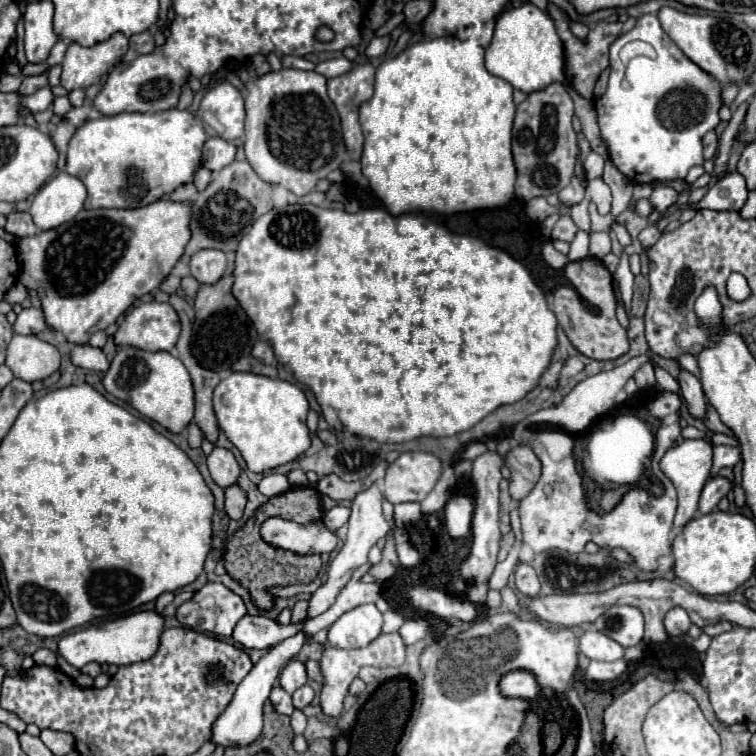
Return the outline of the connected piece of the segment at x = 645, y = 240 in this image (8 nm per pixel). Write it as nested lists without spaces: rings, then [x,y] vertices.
[[[655,224],[647,226],[647,228],[641,230],[641,234],[639,234],[639,240],[641,240],[641,244],[643,244],[645,250],[647,250],[649,246],[653,246],[659,238],[661,238],[661,230],[659,230]]]

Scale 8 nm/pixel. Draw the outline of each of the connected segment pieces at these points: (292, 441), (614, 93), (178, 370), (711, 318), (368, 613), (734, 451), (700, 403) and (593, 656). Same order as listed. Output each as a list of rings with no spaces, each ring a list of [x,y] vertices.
[[[231,372],[217,384],[213,392],[213,407],[219,428],[241,452],[251,472],[269,472],[293,462],[311,444],[305,424],[309,412],[307,398],[301,388],[285,380],[251,372]]]
[[[655,14],[641,16],[633,30],[611,44],[609,84],[605,94],[595,98],[601,138],[607,152],[611,150],[611,162],[637,184],[685,178],[691,166],[703,164],[703,134],[719,124],[719,88],[717,80],[675,46]]]
[[[121,348],[103,378],[103,386],[115,398],[123,398],[139,414],[155,420],[173,434],[181,434],[193,420],[195,398],[193,384],[183,362],[169,352],[147,352],[139,348]]]
[[[707,288],[695,302],[695,312],[703,324],[717,326],[721,324],[721,304],[717,298],[717,292],[713,288]]]
[[[361,604],[337,618],[327,634],[333,648],[363,648],[381,634],[383,618],[375,604]]]
[[[713,446],[713,476],[725,468],[725,466],[735,466],[739,462],[741,454],[737,446]]]
[[[681,370],[679,372],[679,386],[681,386],[681,396],[683,396],[683,402],[685,402],[687,410],[689,410],[689,414],[695,420],[705,420],[705,416],[707,416],[707,400],[705,400],[701,382],[693,374],[689,374],[687,370]]]
[[[587,630],[579,638],[579,652],[589,660],[619,660],[625,654],[625,648],[615,640],[609,640],[603,632]]]

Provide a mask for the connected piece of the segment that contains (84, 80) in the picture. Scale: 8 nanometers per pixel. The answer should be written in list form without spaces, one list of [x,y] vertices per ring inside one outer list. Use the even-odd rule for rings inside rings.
[[[121,32],[113,34],[109,40],[99,42],[91,48],[71,42],[67,46],[65,58],[61,62],[61,86],[67,90],[89,88],[97,84],[103,74],[107,74],[127,52],[129,38]]]

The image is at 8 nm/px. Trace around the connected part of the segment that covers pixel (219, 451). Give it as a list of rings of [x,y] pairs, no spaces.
[[[215,446],[213,452],[207,458],[207,466],[209,466],[211,478],[221,488],[229,488],[229,484],[237,484],[241,468],[239,468],[235,456],[229,450]]]

